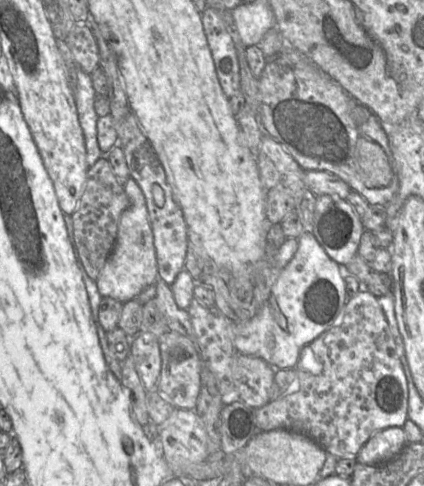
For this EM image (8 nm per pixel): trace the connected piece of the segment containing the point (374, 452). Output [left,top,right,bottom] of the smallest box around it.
[357,427,407,465]

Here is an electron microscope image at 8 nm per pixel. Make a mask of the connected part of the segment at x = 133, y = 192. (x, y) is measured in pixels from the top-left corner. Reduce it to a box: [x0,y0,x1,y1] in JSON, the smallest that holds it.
[96,177,158,303]

